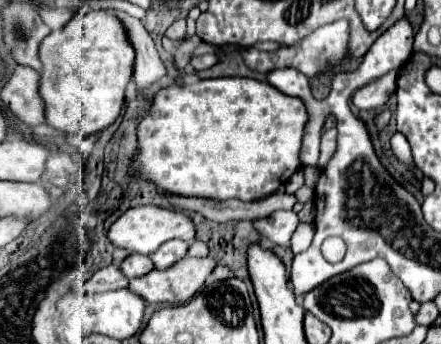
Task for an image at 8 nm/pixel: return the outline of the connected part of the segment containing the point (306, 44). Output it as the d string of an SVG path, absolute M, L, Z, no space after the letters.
M335 21L331 25L323 25L321 29L313 31L303 41L299 41L299 43L295 43L291 47L281 45L277 51L271 51L271 53L263 53L263 51L257 51L255 47L249 47L249 49L243 49L241 55L243 55L245 63L247 63L247 67L253 69L253 71L269 73L269 71L273 71L277 67L295 67L295 69L303 71L305 75L309 75L313 79L329 63L337 65L341 59L345 59L345 55L347 55L347 39L349 39L349 23L347 21Z

